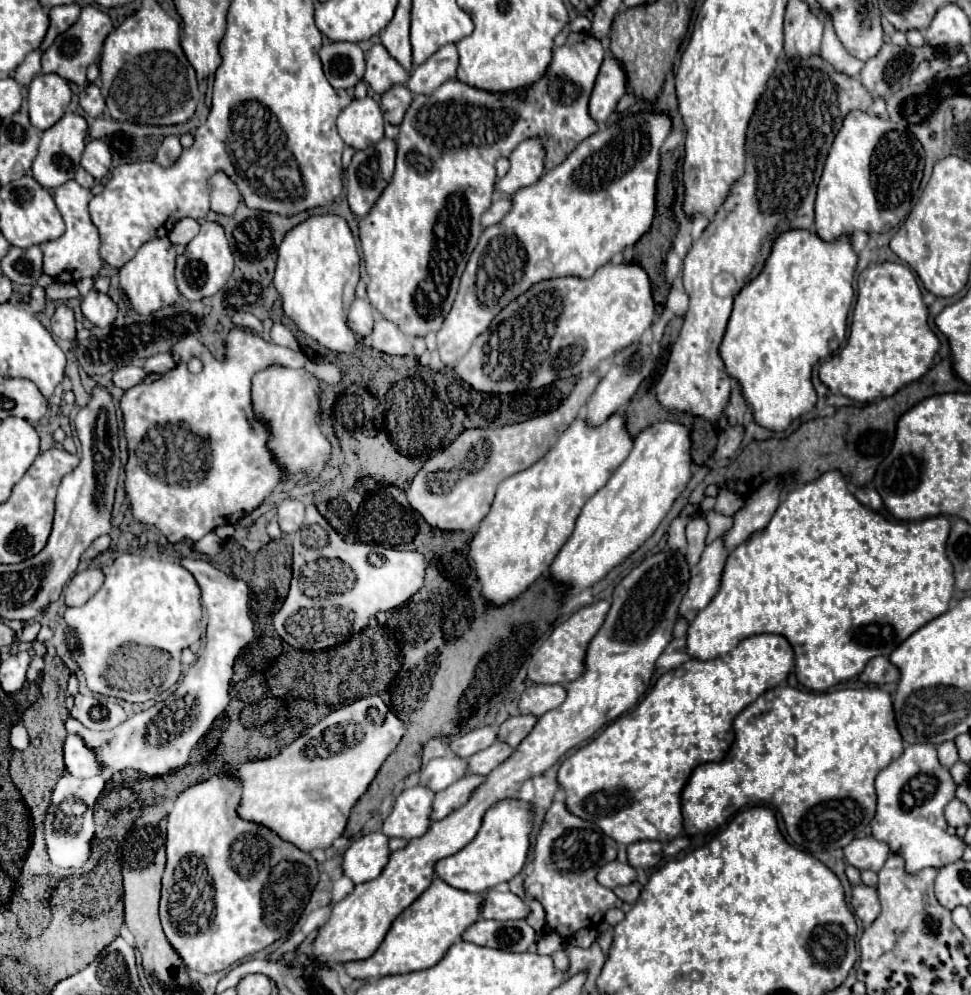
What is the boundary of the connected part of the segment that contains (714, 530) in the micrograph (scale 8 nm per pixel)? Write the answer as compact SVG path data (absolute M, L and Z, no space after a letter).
M711 511L711 531L709 531L707 543L721 537L727 531L727 527L731 527L731 517L725 517L725 515L719 515L719 513Z

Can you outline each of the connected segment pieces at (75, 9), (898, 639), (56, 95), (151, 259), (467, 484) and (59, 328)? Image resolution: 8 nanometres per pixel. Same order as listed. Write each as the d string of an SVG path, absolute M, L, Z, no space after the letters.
M77 3L59 5L59 7L49 9L49 13L47 13L49 15L49 31L39 49L45 51L57 39L57 35L67 31L67 27L71 27L71 23L75 23L75 19L79 19L79 11L81 11L81 7Z
M827 471L819 479L815 479L811 483L805 483L805 485L793 489L791 493L787 493L785 501L781 501L781 505L777 507L777 511L775 511L773 519L769 521L769 525L763 531L753 533L747 541L743 541L735 551L729 553L725 569L723 569L719 593L711 599L711 603L703 611L697 613L697 617L689 625L687 653L693 659L707 661L707 659L725 657L731 649L737 647L739 641L743 641L747 637L753 637L753 635L759 635L759 633L785 635L789 639L793 651L795 651L797 679L811 691L827 691L829 687L859 675L869 659L873 659L877 655L891 655L891 651L895 651L895 647L899 647L911 633L915 633L919 627L923 627L925 623L929 623L931 619L943 615L949 609L949 601L951 601L953 589L955 589L953 587L953 583L955 583L953 567L951 567L951 561L947 559L947 553L945 553L949 529L951 529L951 523L943 515L923 519L923 521L895 521L893 523L887 517L883 517L881 513L871 511L869 507L861 505L853 497L853 493L849 491L847 479L839 471Z
M55 73L37 75L29 85L29 119L39 131L53 127L67 111L71 101L71 89L65 79Z
M167 237L147 241L145 245L141 245L137 255L121 267L119 271L121 289L129 297L131 307L139 311L139 315L153 315L155 311L169 307L179 299L173 269L175 269L175 249Z
M595 373L579 379L561 407L541 417L515 425L505 425L499 429L463 431L445 451L439 451L435 457L431 457L415 475L411 487L407 489L407 499L411 507L419 511L431 527L437 527L441 531L477 529L481 519L491 509L497 483L537 463L581 413L581 407L587 403L597 383L599 377Z
M65 303L55 309L55 315L51 317L51 331L59 339L75 339L75 315L73 309L69 309Z

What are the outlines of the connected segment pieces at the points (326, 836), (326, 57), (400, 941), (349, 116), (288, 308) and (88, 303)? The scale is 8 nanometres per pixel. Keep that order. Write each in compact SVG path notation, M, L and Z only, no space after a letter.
M379 695L361 697L341 709L331 711L305 735L285 747L277 757L247 761L235 771L235 777L239 779L243 789L239 801L239 817L275 831L281 839L295 843L295 847L299 847L301 851L313 853L315 849L327 849L345 831L353 805L367 791L381 763L397 747L403 733L405 725L389 711Z
M329 43L319 51L327 81L335 89L355 87L365 73L365 53L357 43Z
M435 877L429 889L425 889L413 905L409 905L391 925L379 949L365 961L345 963L345 971L357 979L373 979L395 973L411 973L437 965L449 947L471 927L483 909L483 893L469 893L447 885L443 879Z
M353 99L337 117L337 131L341 139L353 147L363 149L383 139L383 115L379 105L371 99Z
M337 215L311 217L287 233L279 247L273 284L277 287L283 313L301 333L333 353L351 355L357 339L347 327L347 311L359 281L359 255L345 219Z
M95 289L87 297L83 297L81 309L83 315L97 327L109 327L117 315L117 305L113 303L113 299Z

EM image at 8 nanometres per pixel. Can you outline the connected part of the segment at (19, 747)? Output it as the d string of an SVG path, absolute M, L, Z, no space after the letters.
M15 725L15 727L11 729L9 743L11 743L11 749L13 749L13 751L23 751L23 749L29 745L29 735L27 735L27 729L25 729L23 725Z

